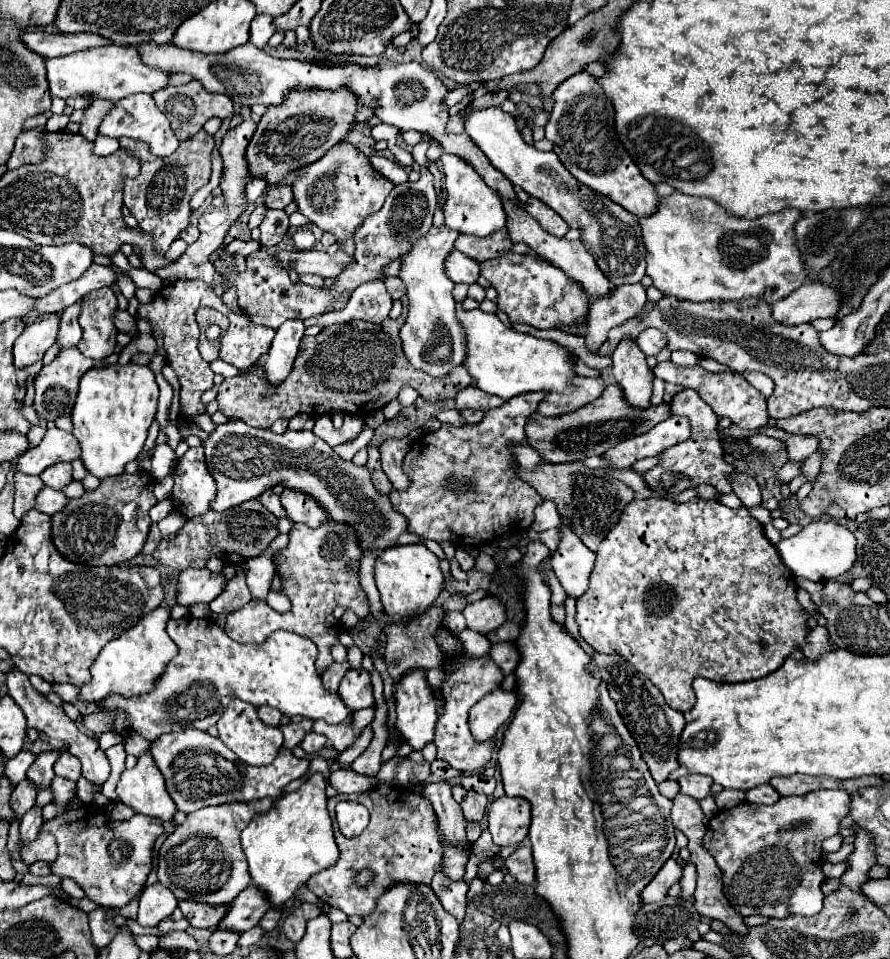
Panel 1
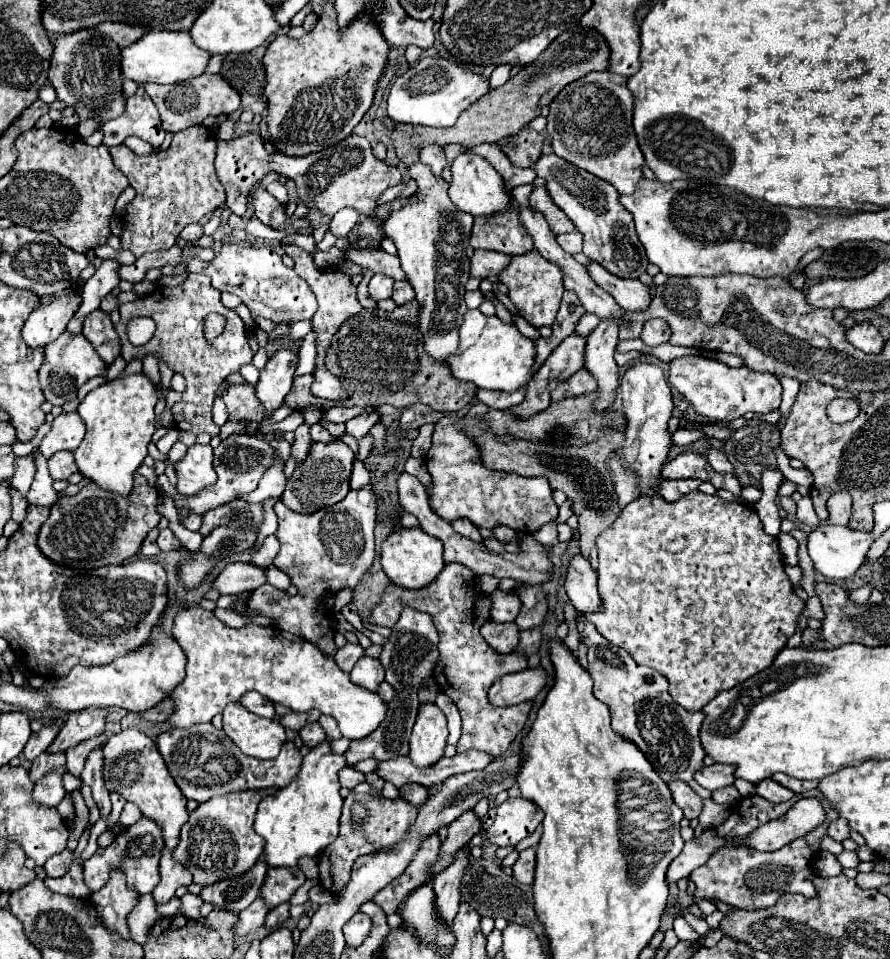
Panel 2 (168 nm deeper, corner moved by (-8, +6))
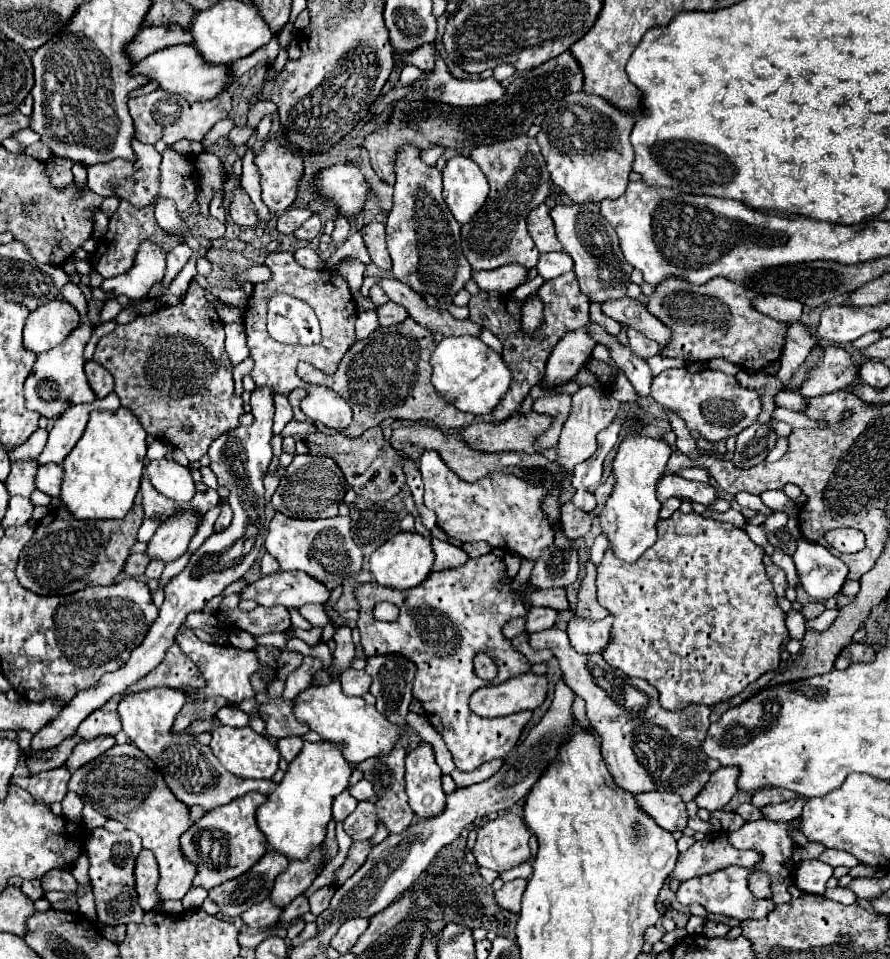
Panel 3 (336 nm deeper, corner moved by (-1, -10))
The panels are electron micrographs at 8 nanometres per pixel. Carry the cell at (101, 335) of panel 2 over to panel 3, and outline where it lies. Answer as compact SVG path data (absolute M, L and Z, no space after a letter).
M86 360L86 376L88 382L96 394L96 398L104 398L106 394L110 394L114 390L114 380L110 376L110 372L106 372L106 368L102 368L96 360Z

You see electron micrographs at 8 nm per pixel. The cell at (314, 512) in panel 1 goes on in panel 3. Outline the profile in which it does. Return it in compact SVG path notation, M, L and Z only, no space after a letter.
M298 454L286 468L286 476L280 478L280 484L272 496L272 506L276 512L290 518L332 518L338 516L338 504L344 500L346 490L346 478L334 460L326 456Z

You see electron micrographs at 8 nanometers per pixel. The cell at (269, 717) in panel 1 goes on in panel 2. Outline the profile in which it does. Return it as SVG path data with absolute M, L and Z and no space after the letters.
M245 692L239 698L239 704L245 706L245 708L249 708L249 712L253 712L257 716L263 716L263 718L273 718L275 716L273 702L265 700L265 696L261 696L259 692Z

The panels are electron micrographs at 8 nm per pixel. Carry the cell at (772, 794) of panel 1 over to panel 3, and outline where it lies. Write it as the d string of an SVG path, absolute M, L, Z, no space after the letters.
M794 798L794 800L788 800L788 802L770 804L770 806L762 808L762 814L768 820L794 820L802 814L804 802L806 802L806 798Z

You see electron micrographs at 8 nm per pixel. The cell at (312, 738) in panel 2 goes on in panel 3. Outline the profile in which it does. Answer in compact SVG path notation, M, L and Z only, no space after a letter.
M288 736L288 738L278 740L278 752L286 762L292 762L302 750L302 746L304 746L304 740L298 736Z

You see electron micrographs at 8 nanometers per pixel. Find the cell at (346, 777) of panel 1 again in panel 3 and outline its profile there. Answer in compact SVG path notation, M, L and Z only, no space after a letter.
M348 790L340 792L340 794L334 798L334 806L332 806L332 816L334 816L334 820L336 820L336 822L338 822L338 820L344 820L344 818L356 808L356 804L358 804L358 800L352 798Z

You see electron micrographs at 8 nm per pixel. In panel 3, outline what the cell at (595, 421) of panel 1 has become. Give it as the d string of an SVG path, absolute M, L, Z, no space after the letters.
M530 412L526 416L514 414L500 424L494 424L494 422L478 422L476 424L474 422L462 430L462 438L466 440L466 444L470 448L480 450L480 452L526 452L526 454L542 454L548 460L556 460L556 456L558 456L556 448L542 448L540 452L536 448L538 436L542 436L542 432L546 432L552 426L552 422L554 422L552 416L546 416L546 414L536 414L536 412Z

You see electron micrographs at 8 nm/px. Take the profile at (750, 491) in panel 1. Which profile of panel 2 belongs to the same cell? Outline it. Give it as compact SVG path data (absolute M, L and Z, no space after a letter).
M709 448L709 450L705 450L705 458L717 472L731 472L733 474L733 466L723 452L719 452L715 448Z

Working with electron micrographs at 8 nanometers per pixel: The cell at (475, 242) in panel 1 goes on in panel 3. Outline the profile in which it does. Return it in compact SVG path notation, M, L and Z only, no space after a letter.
M520 136L514 140L476 146L470 152L470 158L480 166L490 184L486 204L480 208L474 220L462 226L462 250L472 270L494 270L504 264L522 264L524 268L536 266L540 252L526 230L526 216L552 192L550 174L536 138Z

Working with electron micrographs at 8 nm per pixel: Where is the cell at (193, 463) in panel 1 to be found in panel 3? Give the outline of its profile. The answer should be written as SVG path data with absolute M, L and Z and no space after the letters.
M152 460L146 468L146 476L152 486L174 502L190 502L196 492L196 482L192 478L192 470L176 464L174 460Z

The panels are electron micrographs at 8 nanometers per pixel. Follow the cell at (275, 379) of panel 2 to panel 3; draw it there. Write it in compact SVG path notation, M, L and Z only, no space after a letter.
M258 386L252 396L250 396L250 406L252 406L252 416L254 422L250 426L240 426L234 428L232 438L236 440L228 440L228 434L222 434L214 444L210 444L208 448L208 458L210 458L210 468L218 478L218 484L226 484L230 488L230 508L234 512L234 520L232 526L228 526L226 530L222 530L220 534L212 534L192 556L188 566L176 574L166 586L164 586L164 604L160 608L158 618L154 620L154 624L150 626L144 642L134 648L134 652L130 654L130 660L116 672L110 672L106 676L100 678L100 682L88 690L78 692L72 702L62 710L62 714L52 720L48 726L44 726L38 734L34 734L30 750L38 752L38 750L46 750L46 748L54 748L54 744L60 744L66 736L72 736L74 730L78 728L78 724L96 708L104 706L112 696L122 694L128 686L136 684L142 676L150 674L160 660L164 658L166 650L174 644L174 636L178 632L178 628L182 626L186 614L190 612L200 612L208 600L212 600L214 596L218 596L228 584L240 580L248 568L256 562L258 552L264 544L266 538L266 520L264 520L264 476L266 476L266 468L272 460L272 446L270 440L274 436L272 432L272 418L274 418L274 390L270 390L270 386Z

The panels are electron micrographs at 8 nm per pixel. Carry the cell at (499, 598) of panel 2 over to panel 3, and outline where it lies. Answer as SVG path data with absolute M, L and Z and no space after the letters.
M514 618L514 620L510 620L510 622L506 622L504 624L504 628L502 628L502 634L510 640L510 638L514 638L514 636L518 636L518 634L522 634L524 632L524 618Z

